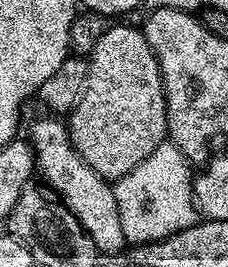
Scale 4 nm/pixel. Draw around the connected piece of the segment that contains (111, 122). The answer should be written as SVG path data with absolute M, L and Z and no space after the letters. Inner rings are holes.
M108 25L89 56L89 76L81 104L69 115L73 148L102 178L124 178L167 137L167 105L161 68L149 40L135 26Z

